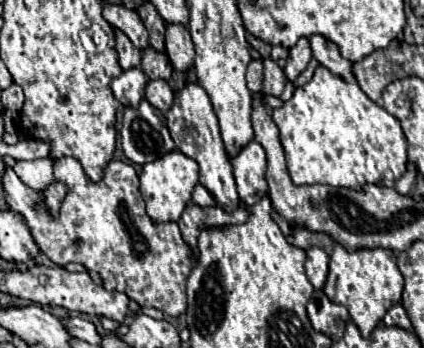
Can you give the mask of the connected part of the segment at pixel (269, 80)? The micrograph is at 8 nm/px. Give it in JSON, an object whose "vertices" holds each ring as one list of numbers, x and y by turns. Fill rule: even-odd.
{"vertices":[[264,59,264,93,266,95,276,95,280,97,286,85,286,75,284,71,278,67,276,61,272,59]]}

